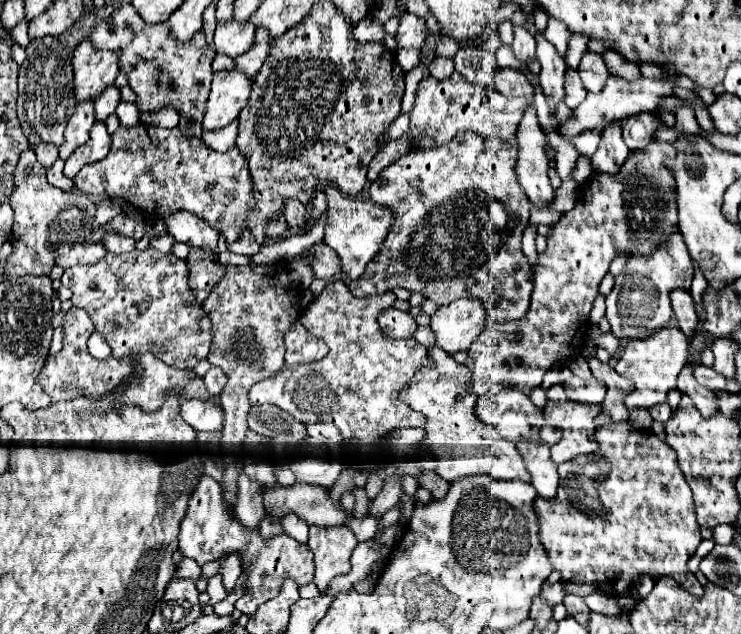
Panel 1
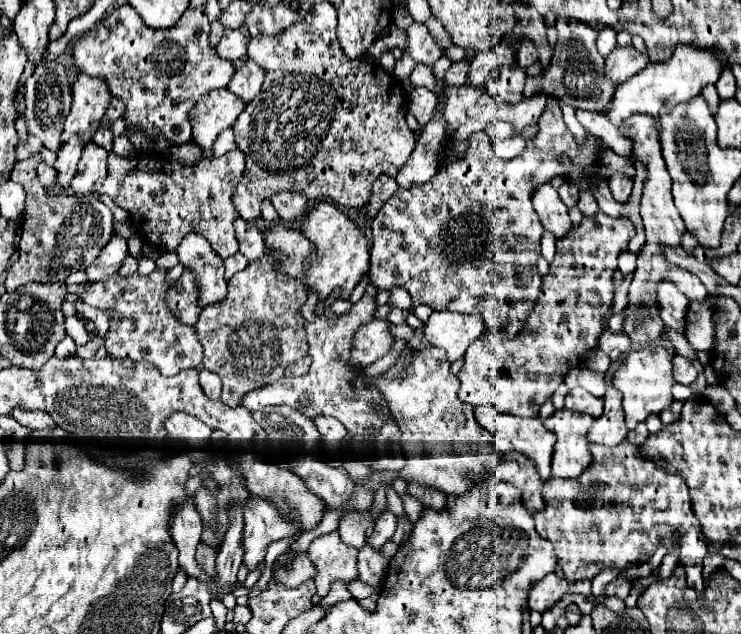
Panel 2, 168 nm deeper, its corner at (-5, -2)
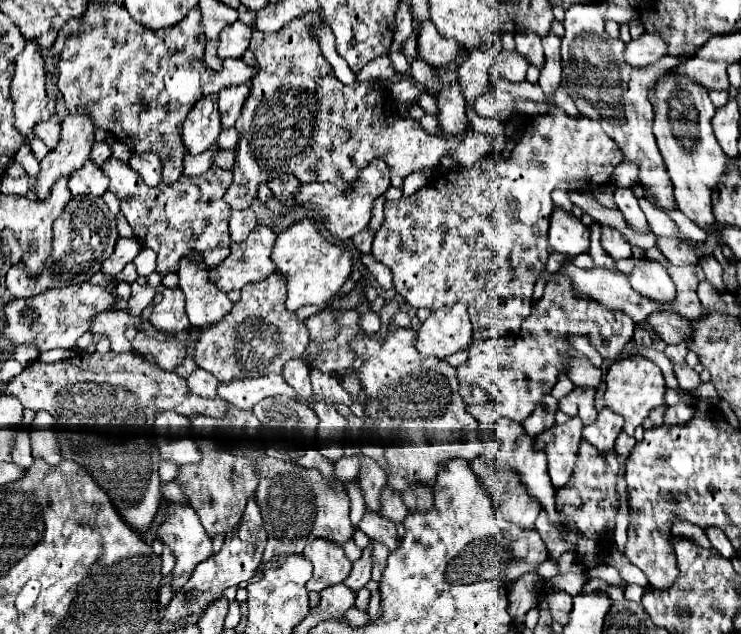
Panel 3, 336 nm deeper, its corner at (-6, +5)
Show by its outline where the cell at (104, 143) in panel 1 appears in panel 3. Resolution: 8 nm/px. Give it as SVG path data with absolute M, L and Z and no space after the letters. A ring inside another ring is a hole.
M87 160L83 168L69 178L71 196L87 196L87 194L103 196L107 192L107 186L109 186L109 178L103 174L99 166L91 164L91 160Z

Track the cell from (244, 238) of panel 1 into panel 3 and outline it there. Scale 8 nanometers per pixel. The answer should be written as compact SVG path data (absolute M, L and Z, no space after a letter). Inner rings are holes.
M251 208L245 210L233 210L231 218L229 218L229 236L231 242L241 242L245 240L245 236L249 236L249 232L257 226L257 218L253 214Z

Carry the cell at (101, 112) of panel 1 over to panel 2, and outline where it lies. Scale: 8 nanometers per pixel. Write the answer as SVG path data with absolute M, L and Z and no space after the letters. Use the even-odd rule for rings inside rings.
M100 123L100 127L96 129L96 133L94 133L94 137L92 137L92 141L94 141L96 145L102 145L102 147L108 149L108 151L112 151L112 139L114 139L112 129L110 129L110 125L104 125L104 123Z

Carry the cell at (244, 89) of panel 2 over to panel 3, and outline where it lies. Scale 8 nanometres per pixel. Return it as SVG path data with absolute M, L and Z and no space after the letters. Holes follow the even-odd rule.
M249 82L233 86L233 88L223 88L219 92L219 112L221 112L221 128L233 128L239 112L245 104L245 98L249 96Z

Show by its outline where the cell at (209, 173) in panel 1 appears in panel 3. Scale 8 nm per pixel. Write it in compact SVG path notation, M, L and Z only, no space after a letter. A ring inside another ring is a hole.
M115 158L103 164L103 172L109 176L109 192L121 200L121 212L133 228L133 236L157 254L157 272L161 276L177 272L179 260L191 254L199 254L207 268L215 268L229 256L227 222L231 208L223 202L223 196L233 180L233 172L213 166L201 176L181 176L173 186L161 182L157 188L147 188L137 172Z

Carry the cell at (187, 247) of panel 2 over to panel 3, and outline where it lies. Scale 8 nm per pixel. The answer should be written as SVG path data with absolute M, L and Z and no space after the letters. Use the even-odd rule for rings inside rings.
M193 258L181 260L179 284L187 298L187 318L199 330L221 322L233 308L227 294L209 282L209 270L201 262L193 262Z

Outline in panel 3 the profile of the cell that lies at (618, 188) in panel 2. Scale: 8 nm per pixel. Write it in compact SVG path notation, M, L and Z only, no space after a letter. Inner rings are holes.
M615 190L615 206L621 210L625 222L635 230L635 232L649 232L647 218L643 210L637 204L637 198L633 196L631 190Z

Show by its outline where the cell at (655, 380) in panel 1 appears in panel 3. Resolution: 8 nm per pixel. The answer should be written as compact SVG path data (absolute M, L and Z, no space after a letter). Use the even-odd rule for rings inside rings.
M629 356L623 360L617 360L609 366L605 376L605 406L613 410L615 414L623 416L623 432L633 436L635 428L643 424L643 420L649 416L649 412L665 402L665 380L657 364L643 356Z

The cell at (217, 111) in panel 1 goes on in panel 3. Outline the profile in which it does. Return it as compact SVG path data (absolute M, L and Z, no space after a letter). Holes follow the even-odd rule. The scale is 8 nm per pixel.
M217 94L199 100L183 122L181 138L189 154L201 154L217 142L221 132L221 116L217 110Z

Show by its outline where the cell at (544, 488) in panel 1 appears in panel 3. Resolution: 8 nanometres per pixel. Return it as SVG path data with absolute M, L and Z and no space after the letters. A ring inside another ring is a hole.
M473 460L471 470L481 480L481 486L489 492L491 504L503 520L507 520L519 528L525 528L525 530L535 528L539 504L527 496L527 492L521 486L521 482L517 480L515 472L493 470L487 474L487 464L483 464L481 460Z

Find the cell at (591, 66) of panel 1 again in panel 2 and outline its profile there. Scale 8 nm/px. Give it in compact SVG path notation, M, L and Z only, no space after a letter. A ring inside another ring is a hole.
M616 47L604 61L604 79L610 79L614 85L624 83L624 79L636 75L648 65L648 55L638 53L634 47L620 49Z

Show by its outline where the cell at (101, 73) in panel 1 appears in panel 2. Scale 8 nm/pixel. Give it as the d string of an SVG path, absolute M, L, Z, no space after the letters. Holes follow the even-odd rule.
M78 75L72 85L72 109L64 121L62 143L66 143L74 133L80 133L82 143L88 143L96 127L100 125L108 105L110 105L110 95L104 79Z

